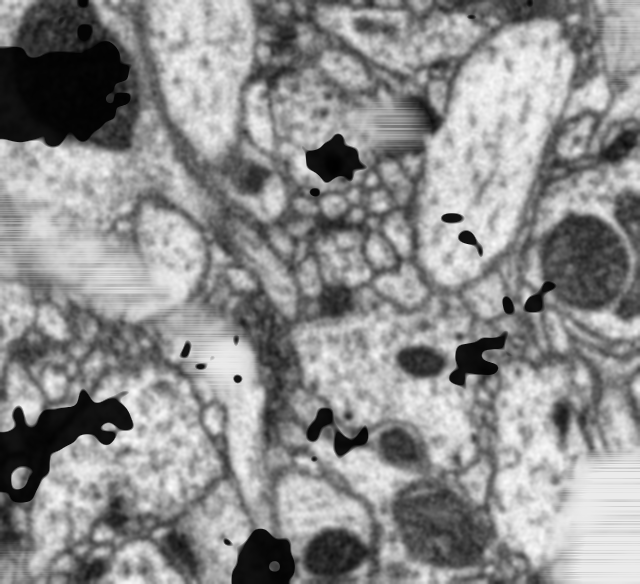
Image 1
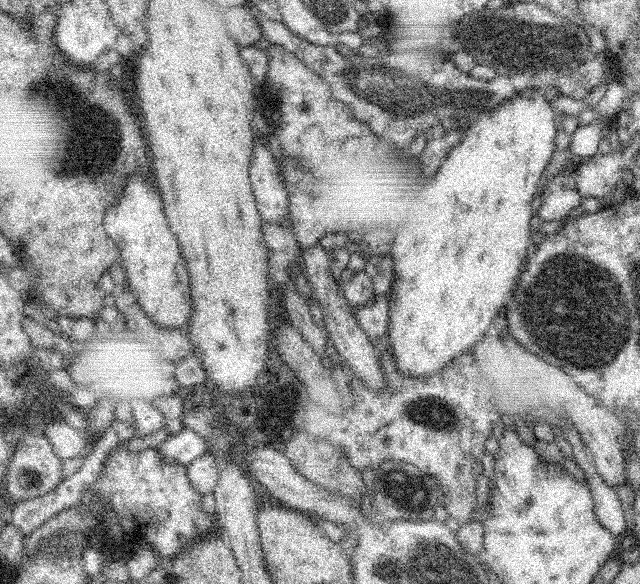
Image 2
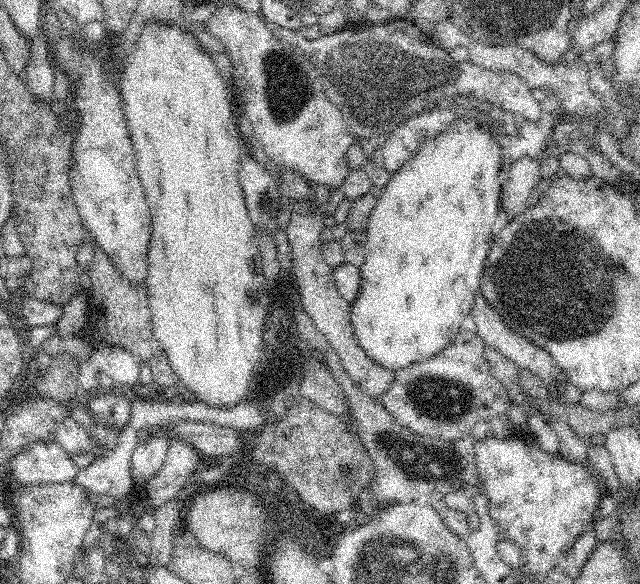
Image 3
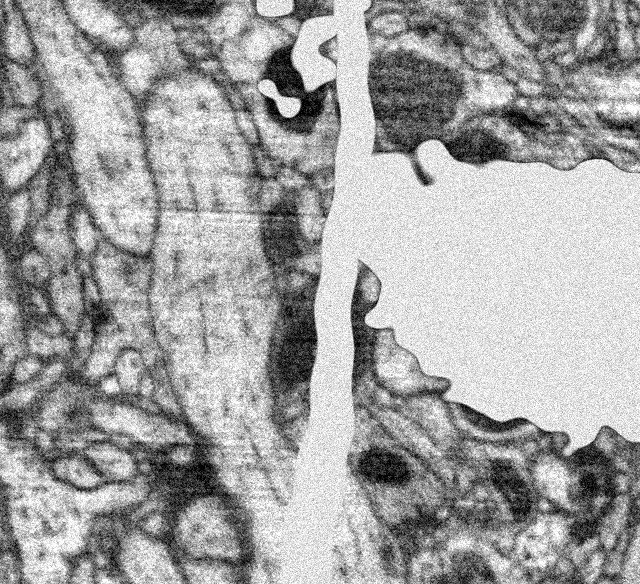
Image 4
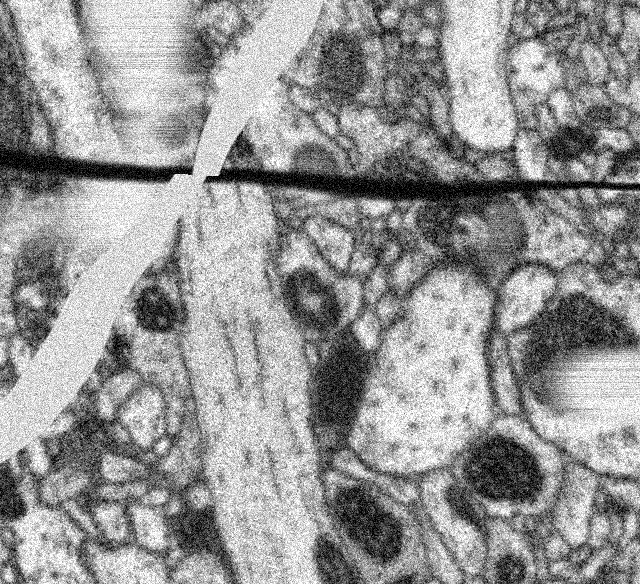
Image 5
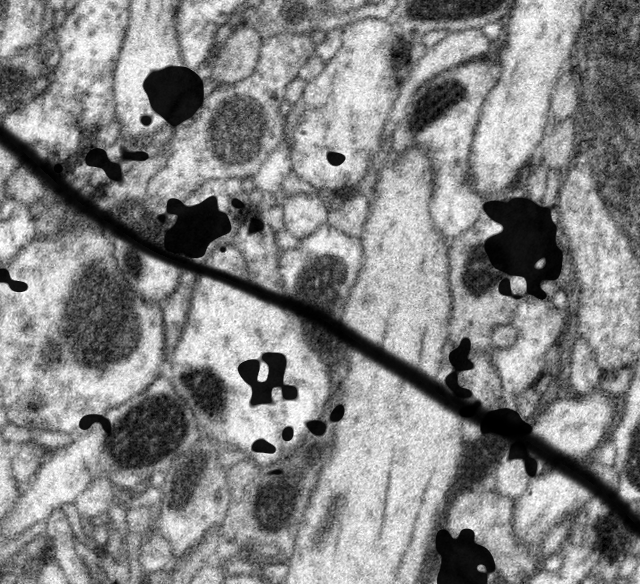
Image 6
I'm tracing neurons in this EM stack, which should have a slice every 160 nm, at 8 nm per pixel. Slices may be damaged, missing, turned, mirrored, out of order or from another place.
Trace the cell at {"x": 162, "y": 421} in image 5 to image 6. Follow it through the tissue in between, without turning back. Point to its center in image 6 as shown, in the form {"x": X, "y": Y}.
{"x": 537, "y": 324}

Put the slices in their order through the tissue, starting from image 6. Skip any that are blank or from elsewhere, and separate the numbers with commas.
6, 5, 4, 3, 2, 1

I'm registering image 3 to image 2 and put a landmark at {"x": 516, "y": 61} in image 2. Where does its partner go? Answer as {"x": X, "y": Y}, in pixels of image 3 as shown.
{"x": 485, "y": 30}

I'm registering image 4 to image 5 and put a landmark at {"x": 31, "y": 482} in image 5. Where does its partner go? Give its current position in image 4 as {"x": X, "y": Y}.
{"x": 17, "y": 441}

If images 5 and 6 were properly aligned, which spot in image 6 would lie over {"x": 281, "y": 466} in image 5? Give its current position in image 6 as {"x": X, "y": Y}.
{"x": 388, "y": 401}

